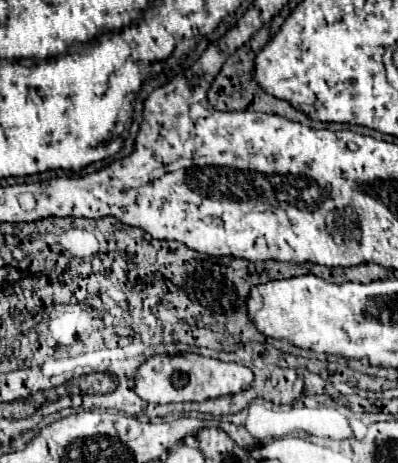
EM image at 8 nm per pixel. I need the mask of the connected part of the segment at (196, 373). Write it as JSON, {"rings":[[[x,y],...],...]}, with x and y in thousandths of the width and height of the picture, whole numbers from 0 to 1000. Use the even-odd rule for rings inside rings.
{"rings":[[[497,765],[462,769],[387,769],[367,778],[342,808],[342,851],[367,868],[427,873],[427,868],[513,868],[528,860],[583,855],[623,842],[638,825],[638,803],[593,782],[553,782]]]}

